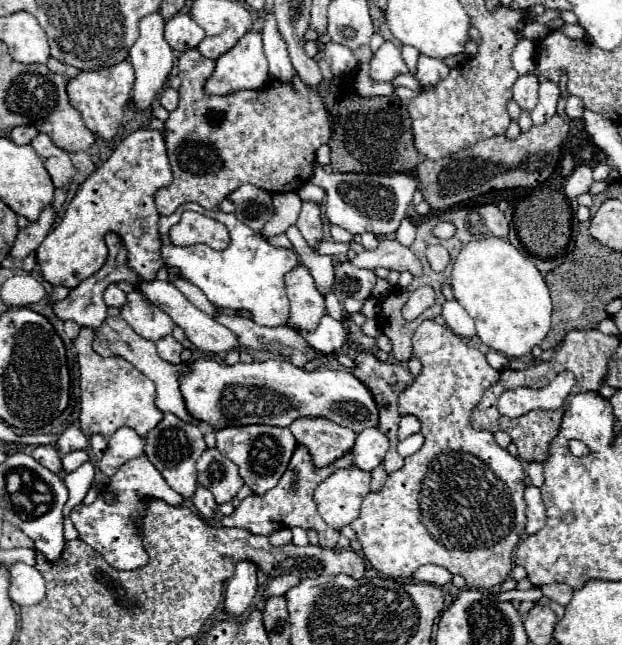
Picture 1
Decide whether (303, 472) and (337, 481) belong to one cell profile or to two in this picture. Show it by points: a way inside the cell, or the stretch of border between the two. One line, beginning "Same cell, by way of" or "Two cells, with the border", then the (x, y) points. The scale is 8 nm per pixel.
Two cells, with the border (340, 531), (334, 530), (322, 520), (317, 504), (314, 502), (313, 493), (316, 486), (332, 472), (351, 466), (353, 463)

